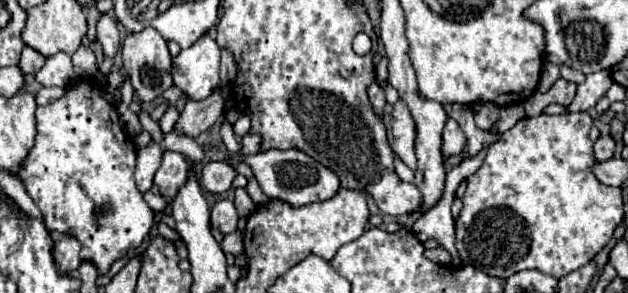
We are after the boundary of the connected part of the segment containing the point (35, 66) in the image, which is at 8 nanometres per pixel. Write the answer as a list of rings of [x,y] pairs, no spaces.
[[[29,46],[23,48],[21,52],[21,62],[19,62],[19,68],[25,72],[25,74],[37,74],[41,70],[41,66],[45,64],[45,56]]]

